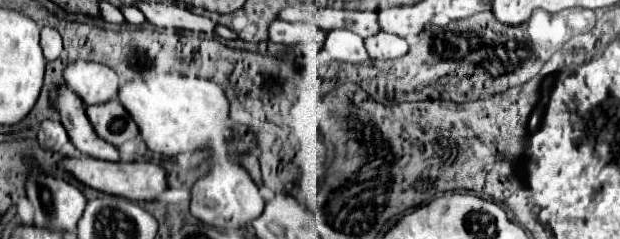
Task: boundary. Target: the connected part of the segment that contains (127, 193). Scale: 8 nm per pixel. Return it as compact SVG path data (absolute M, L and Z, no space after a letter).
M70 155L60 163L62 169L70 171L78 181L84 185L110 193L110 195L120 195L130 201L156 201L158 195L162 195L168 189L168 179L166 171L160 165L154 163L110 163L110 161L100 161L92 157L82 157L82 155Z

